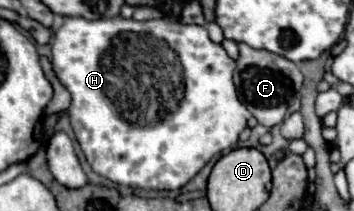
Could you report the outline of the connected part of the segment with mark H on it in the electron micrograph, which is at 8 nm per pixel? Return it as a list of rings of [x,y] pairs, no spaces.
[[[64,17],[64,23],[56,29],[54,33],[54,43],[52,43],[52,69],[60,83],[70,91],[72,103],[68,107],[68,117],[74,127],[76,139],[86,155],[86,161],[90,167],[108,177],[114,183],[128,185],[134,189],[144,189],[144,191],[174,191],[182,189],[216,153],[224,149],[234,149],[238,145],[238,135],[246,129],[246,121],[250,119],[250,111],[244,107],[244,101],[239,97],[238,90],[232,83],[232,73],[236,69],[236,63],[228,57],[222,45],[210,41],[208,31],[200,25],[184,25],[168,19],[150,19],[150,21],[134,21],[134,19],[124,19],[124,17],[114,17],[114,19],[96,19],[96,21],[86,21],[84,17]]]

